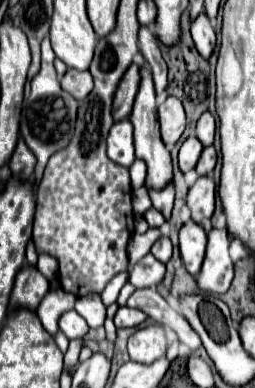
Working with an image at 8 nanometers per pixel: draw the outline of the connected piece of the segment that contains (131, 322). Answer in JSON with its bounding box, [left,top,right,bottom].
[114,306,146,328]

